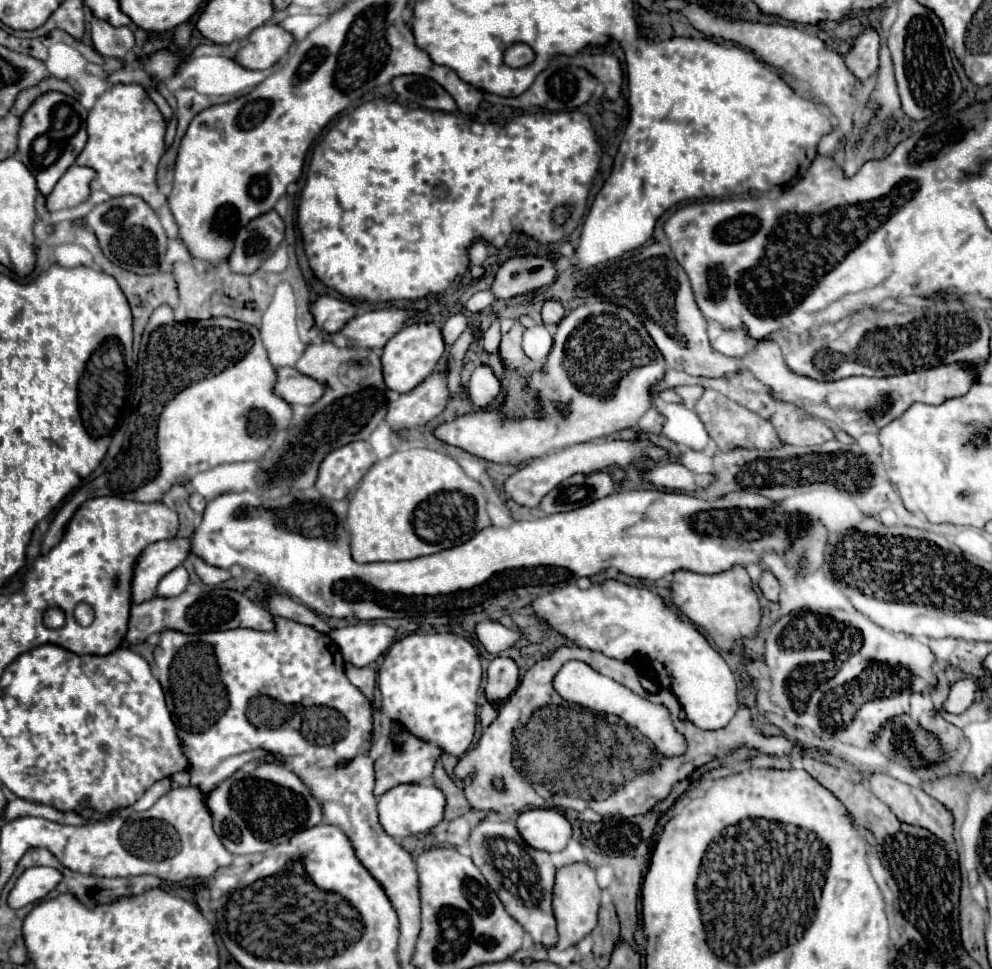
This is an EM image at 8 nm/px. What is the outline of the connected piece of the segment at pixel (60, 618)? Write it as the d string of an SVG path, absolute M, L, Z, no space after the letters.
M49 609L49 611L45 611L45 615L43 615L43 623L52 629L62 627L65 621L65 614L61 609Z

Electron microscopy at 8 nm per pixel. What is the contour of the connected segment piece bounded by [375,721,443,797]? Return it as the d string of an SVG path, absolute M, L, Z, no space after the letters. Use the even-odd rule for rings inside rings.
M389 721L389 729L391 729L391 743L393 743L393 751L391 753L383 753L381 759L375 761L375 797L383 795L385 791L389 791L391 787L399 785L399 783L419 783L419 781L427 781L433 773L435 763L439 761L439 757L443 755L439 745L427 743L419 737L415 737L413 733L409 733L401 723L397 721Z

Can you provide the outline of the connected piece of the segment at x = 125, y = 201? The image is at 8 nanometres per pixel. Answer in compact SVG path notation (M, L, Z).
M123 195L99 203L83 217L83 223L97 235L99 247L111 263L137 275L149 275L159 271L159 263L163 261L167 247L167 233L161 227L153 209L141 197Z

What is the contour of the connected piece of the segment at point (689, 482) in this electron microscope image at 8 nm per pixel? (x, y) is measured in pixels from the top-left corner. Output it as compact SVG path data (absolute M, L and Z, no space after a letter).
M677 461L657 463L653 469L647 471L645 477L653 485L669 489L669 491L697 491L701 487L709 487L715 481L713 473L697 475Z

